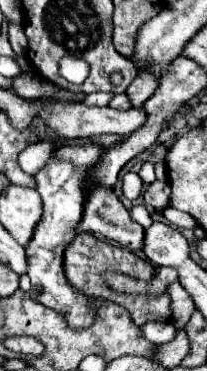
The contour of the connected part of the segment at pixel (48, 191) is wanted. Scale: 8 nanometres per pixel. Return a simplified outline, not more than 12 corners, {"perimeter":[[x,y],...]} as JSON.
{"perimeter":[[55,157],[35,175],[43,219],[25,247],[31,297],[93,323],[63,275],[83,211],[83,171]]}

